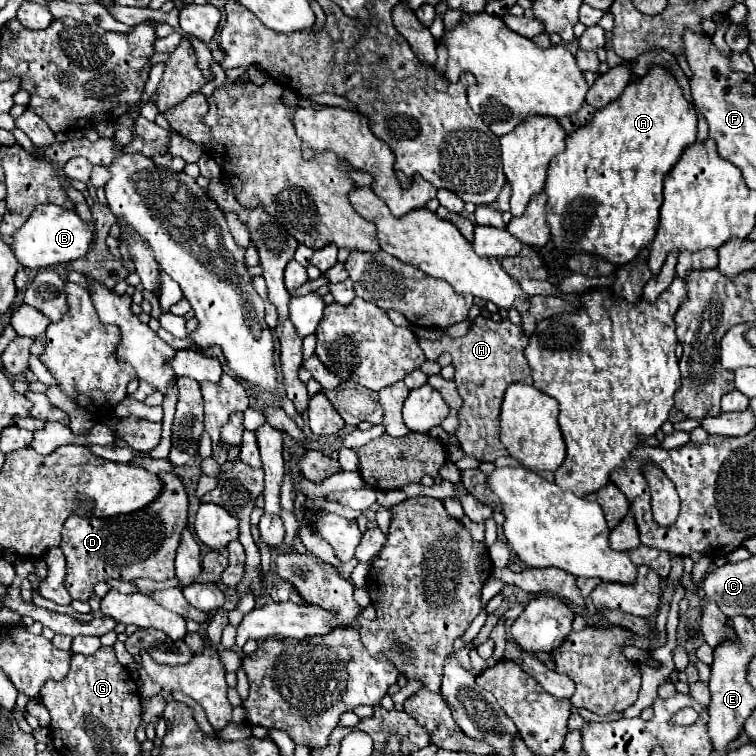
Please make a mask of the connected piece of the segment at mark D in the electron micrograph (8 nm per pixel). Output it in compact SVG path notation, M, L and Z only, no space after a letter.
M164 472L158 474L164 490L144 510L112 518L80 518L70 516L62 530L62 552L66 556L66 590L74 600L86 602L94 586L106 578L136 580L150 578L156 582L174 578L174 556L180 544L180 534L188 524L188 494L182 480Z

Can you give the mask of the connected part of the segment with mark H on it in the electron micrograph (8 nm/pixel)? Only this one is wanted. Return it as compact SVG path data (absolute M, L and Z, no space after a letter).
M478 316L472 322L468 334L462 338L450 338L444 334L438 340L418 338L418 344L424 350L426 360L438 360L438 356L444 354L444 350L452 354L452 366L456 368L454 382L456 382L458 394L464 400L458 414L460 426L456 430L456 436L462 444L464 454L480 462L494 462L500 456L508 456L508 450L504 448L498 436L500 404L510 384L514 382L532 384L532 370L528 366L528 360L524 358L528 336L522 330L522 326L516 326L510 320L496 322L492 318Z

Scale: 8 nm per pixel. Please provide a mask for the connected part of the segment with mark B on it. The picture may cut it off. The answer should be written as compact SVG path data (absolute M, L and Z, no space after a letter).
M42 204L38 206L30 218L24 222L22 228L18 228L12 236L12 252L16 260L30 270L40 270L48 266L58 266L72 262L80 256L84 256L94 240L94 224L82 222L82 218L74 210L64 210L56 204Z

